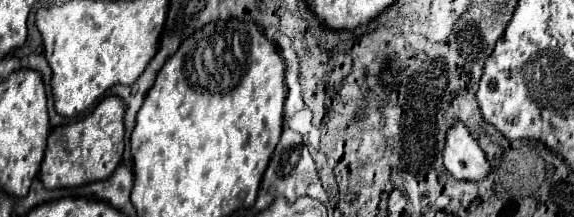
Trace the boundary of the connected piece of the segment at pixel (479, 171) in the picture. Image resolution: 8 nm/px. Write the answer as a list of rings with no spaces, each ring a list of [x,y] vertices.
[[[453,122],[445,134],[443,164],[459,180],[483,180],[489,172],[483,150],[461,122]]]

